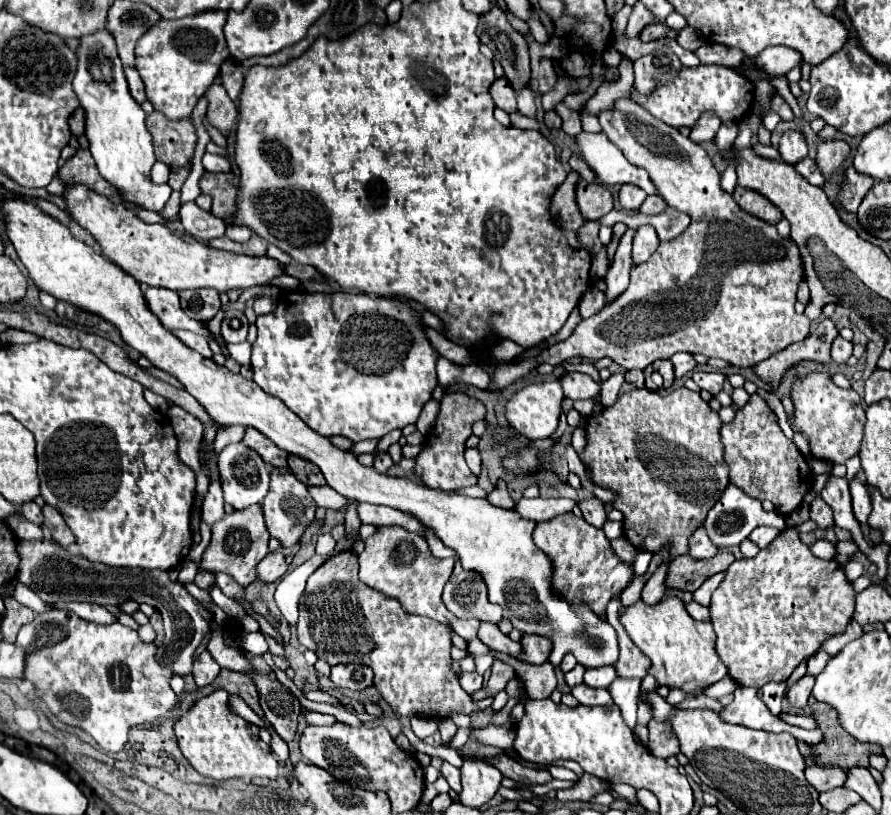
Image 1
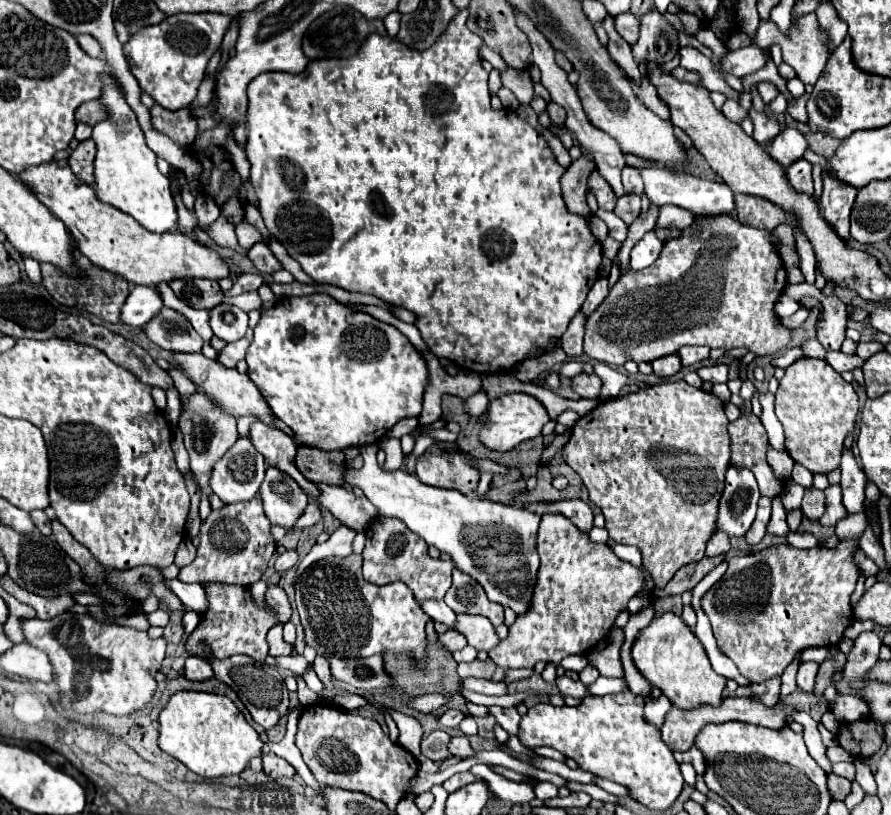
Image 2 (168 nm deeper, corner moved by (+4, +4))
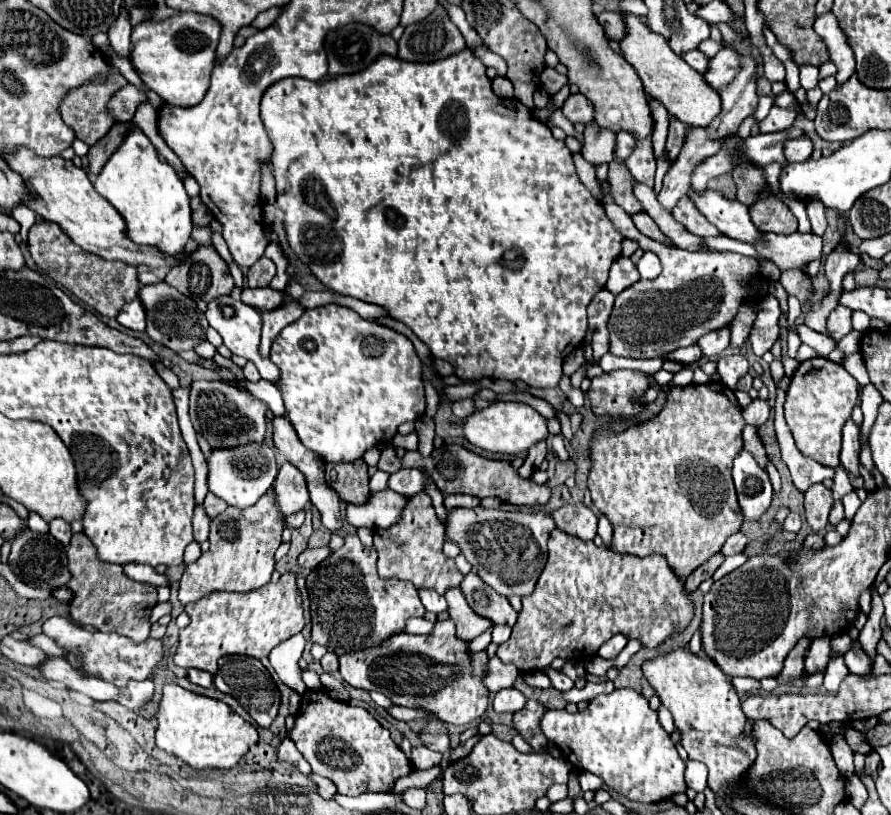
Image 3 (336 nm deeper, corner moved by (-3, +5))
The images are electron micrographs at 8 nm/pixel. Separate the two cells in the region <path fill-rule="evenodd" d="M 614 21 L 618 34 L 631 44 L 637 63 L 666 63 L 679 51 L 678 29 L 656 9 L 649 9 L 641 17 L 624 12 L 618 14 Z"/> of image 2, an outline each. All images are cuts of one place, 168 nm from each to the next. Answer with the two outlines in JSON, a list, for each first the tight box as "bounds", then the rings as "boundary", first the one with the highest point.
[{"bounds":[631,9,679,64],"boundary":[[[649,9],[639,20],[639,38],[631,45],[636,62],[660,64],[672,60],[679,51],[678,29],[656,9]]]},{"bounds":[614,11,640,44],"boundary":[[[628,11],[618,14],[618,16],[614,18],[614,21],[618,34],[620,34],[628,44],[635,44],[640,33],[639,17],[634,16],[634,14]]]}]

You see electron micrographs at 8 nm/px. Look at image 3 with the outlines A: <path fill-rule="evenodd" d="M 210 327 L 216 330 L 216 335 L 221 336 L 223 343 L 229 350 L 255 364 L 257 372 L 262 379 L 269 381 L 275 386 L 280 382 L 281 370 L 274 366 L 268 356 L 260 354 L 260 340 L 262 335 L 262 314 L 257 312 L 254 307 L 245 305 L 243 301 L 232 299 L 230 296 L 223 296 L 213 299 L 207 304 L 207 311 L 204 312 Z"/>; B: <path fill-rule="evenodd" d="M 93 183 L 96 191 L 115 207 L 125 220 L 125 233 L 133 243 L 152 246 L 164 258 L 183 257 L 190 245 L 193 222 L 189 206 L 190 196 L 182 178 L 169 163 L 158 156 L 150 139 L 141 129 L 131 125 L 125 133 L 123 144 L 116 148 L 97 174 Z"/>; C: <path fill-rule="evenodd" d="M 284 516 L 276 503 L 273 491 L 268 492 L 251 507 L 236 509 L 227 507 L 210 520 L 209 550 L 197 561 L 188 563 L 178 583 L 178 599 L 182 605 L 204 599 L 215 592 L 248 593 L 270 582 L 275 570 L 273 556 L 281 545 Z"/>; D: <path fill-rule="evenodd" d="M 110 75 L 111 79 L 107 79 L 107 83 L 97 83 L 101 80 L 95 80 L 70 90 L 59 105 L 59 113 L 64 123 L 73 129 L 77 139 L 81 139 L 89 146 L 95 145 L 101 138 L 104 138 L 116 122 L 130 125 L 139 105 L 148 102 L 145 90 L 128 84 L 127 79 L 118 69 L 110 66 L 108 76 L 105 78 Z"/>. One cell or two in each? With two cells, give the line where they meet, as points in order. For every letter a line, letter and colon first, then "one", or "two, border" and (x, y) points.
A: one
B: one
C: one
D: two, border (127, 84), (117, 90), (110, 97), (107, 104), (107, 109), (116, 121)

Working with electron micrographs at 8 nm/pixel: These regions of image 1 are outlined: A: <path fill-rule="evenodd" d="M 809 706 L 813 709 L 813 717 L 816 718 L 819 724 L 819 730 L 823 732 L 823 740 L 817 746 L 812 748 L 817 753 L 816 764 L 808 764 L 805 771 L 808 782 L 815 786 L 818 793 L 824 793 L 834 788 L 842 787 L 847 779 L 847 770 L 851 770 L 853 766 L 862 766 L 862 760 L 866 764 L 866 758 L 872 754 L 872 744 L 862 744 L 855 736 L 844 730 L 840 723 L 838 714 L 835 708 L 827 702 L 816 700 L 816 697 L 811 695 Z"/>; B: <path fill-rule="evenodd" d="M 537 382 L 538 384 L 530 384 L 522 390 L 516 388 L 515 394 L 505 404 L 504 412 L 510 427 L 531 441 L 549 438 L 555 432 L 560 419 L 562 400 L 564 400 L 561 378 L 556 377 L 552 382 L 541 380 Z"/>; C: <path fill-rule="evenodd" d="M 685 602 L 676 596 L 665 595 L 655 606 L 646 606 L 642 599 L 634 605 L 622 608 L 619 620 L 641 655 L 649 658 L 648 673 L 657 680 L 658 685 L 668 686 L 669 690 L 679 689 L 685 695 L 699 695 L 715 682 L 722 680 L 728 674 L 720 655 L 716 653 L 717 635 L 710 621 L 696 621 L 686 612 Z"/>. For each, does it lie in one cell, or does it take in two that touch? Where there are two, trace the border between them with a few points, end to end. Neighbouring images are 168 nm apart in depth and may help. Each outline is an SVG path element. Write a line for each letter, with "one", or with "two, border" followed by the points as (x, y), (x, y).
A: two, border (816, 764), (836, 764), (846, 771)
B: one
C: one

